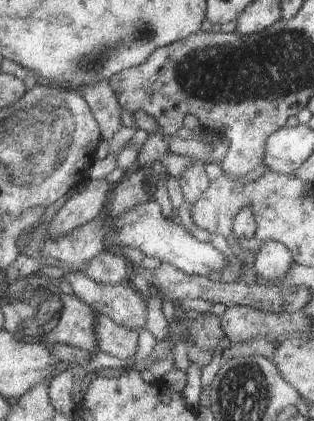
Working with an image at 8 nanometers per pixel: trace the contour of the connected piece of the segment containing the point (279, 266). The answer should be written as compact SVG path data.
M267 240L258 249L252 262L263 283L279 283L287 270L295 264L291 250L277 240Z

